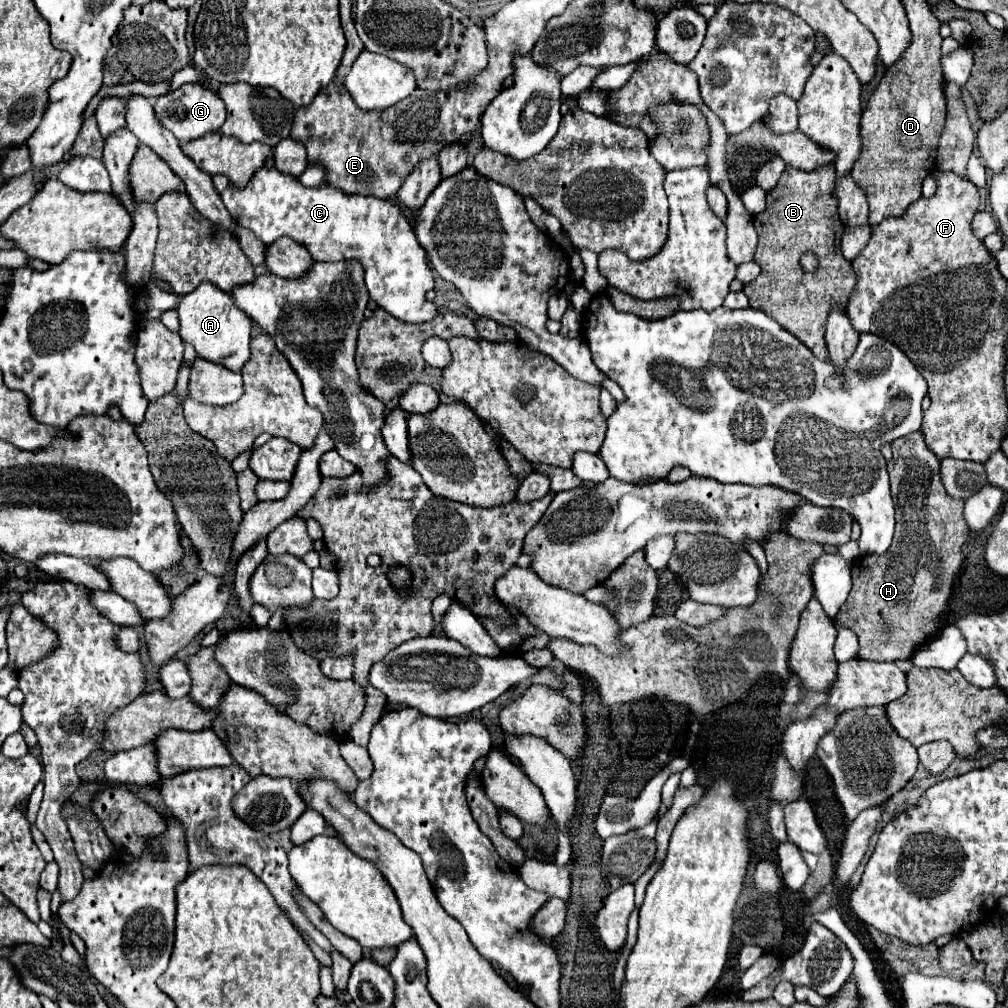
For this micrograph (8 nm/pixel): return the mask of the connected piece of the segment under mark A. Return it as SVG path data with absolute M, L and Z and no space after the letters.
M204 282L194 292L180 298L176 310L180 314L180 336L196 348L200 358L222 364L232 372L240 372L244 368L250 358L252 320L244 310L234 306L230 294L216 288L212 282Z

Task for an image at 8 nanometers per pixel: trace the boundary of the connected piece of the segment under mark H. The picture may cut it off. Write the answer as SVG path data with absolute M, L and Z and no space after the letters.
M912 432L892 442L892 460L888 462L890 490L896 506L896 534L894 542L884 556L862 556L854 562L854 586L840 608L834 624L846 626L860 638L858 656L872 662L894 662L900 658L912 658L914 652L940 632L940 616L952 596L954 576L964 562L962 544L966 542L970 528L964 520L964 500L950 498L940 480L940 458L928 450L924 432Z

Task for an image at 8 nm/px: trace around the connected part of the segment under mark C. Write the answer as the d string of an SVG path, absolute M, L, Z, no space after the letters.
M268 166L258 168L246 188L237 188L226 176L212 180L230 216L250 228L266 246L288 236L302 244L316 262L358 262L364 268L370 298L402 322L424 324L440 314L434 302L426 302L426 292L434 288L426 252L418 244L408 216L392 200L346 194L334 186L306 188L298 178Z

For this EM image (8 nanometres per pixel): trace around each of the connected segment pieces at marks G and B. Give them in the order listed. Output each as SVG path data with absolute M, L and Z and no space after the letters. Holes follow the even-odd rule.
M182 84L178 90L172 90L160 96L154 110L156 110L158 120L164 124L164 128L168 128L180 142L190 142L204 134L218 132L218 128L226 120L226 106L222 98L210 88L200 86L200 84Z
M832 164L808 172L786 166L778 186L768 192L766 210L754 216L754 228L760 238L754 260L762 266L762 274L744 286L744 294L752 308L774 318L820 360L826 360L828 356L824 340L828 314L834 304L838 304L840 310L846 308L848 298L856 288L854 270L840 252L844 222L836 212L836 198L832 196L834 178L836 172ZM806 252L816 256L816 272L804 272L800 258Z

